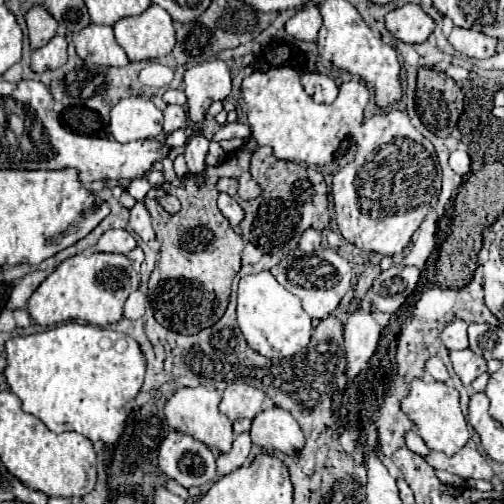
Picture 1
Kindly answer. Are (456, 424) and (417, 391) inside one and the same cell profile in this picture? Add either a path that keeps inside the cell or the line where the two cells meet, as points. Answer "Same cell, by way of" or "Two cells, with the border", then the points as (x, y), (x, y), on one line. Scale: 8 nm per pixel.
Same cell, by way of (437, 408)

